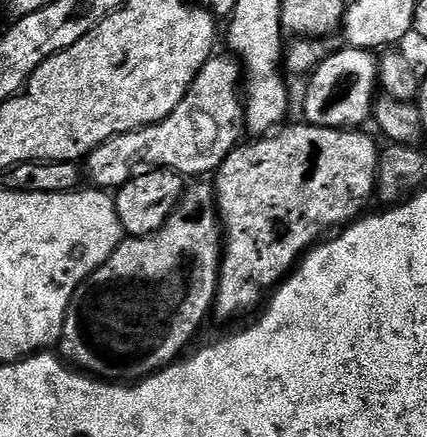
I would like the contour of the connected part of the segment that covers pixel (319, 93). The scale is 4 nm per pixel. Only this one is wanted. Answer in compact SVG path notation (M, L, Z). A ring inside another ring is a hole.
M346 46L345 51L337 51L333 56L322 58L308 76L309 84L305 87L305 100L301 107L305 110L304 122L311 127L340 127L342 129L357 129L361 123L369 123L373 114L375 96L379 91L379 59L372 51L360 51L358 47Z

